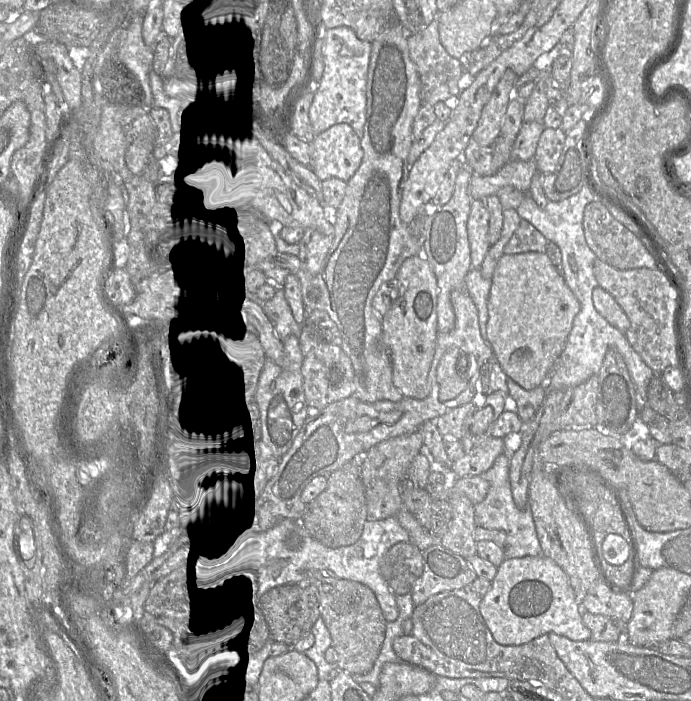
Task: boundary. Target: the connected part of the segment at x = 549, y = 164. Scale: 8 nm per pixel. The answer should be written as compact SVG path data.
M560 127L544 129L533 158L538 171L543 174L555 171L565 139L566 133Z

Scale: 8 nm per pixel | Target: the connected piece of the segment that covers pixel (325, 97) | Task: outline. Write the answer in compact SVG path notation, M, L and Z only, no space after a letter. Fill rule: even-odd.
M349 27L319 28L313 29L313 80L311 80L306 92L312 92L313 98L308 109L308 119L310 128L314 135L328 129L332 125L339 123L348 124L357 136L361 137L366 114L366 84L368 67L371 54L371 43L360 40L354 31Z

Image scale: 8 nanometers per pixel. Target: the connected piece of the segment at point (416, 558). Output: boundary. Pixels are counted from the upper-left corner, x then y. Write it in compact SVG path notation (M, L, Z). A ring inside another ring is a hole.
M410 541L396 542L384 553L379 569L395 595L411 593L415 580L423 572L422 552Z

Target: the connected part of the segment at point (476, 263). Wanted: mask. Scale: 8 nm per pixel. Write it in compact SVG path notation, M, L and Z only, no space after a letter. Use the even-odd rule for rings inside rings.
M472 199L467 220L467 236L470 247L471 268L480 268L491 246L489 237L489 213L480 199Z

